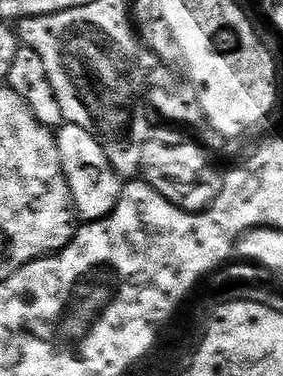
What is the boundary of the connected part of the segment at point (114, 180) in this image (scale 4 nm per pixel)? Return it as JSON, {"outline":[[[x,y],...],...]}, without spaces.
{"outline":[[[68,123],[56,130],[56,135],[59,159],[63,159],[63,175],[67,175],[67,187],[71,187],[73,209],[78,218],[88,223],[111,215],[121,198],[123,179],[115,171],[111,159],[107,159],[100,140],[91,135],[91,131]]]}

